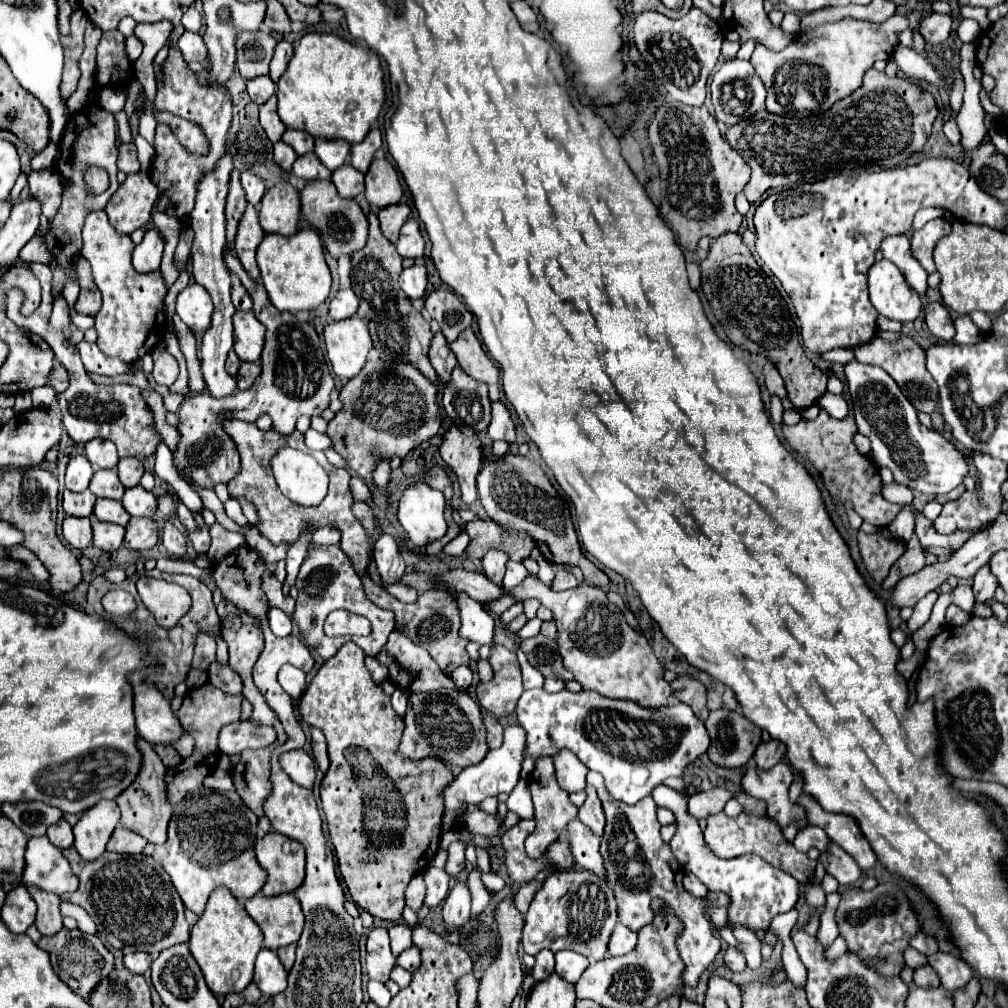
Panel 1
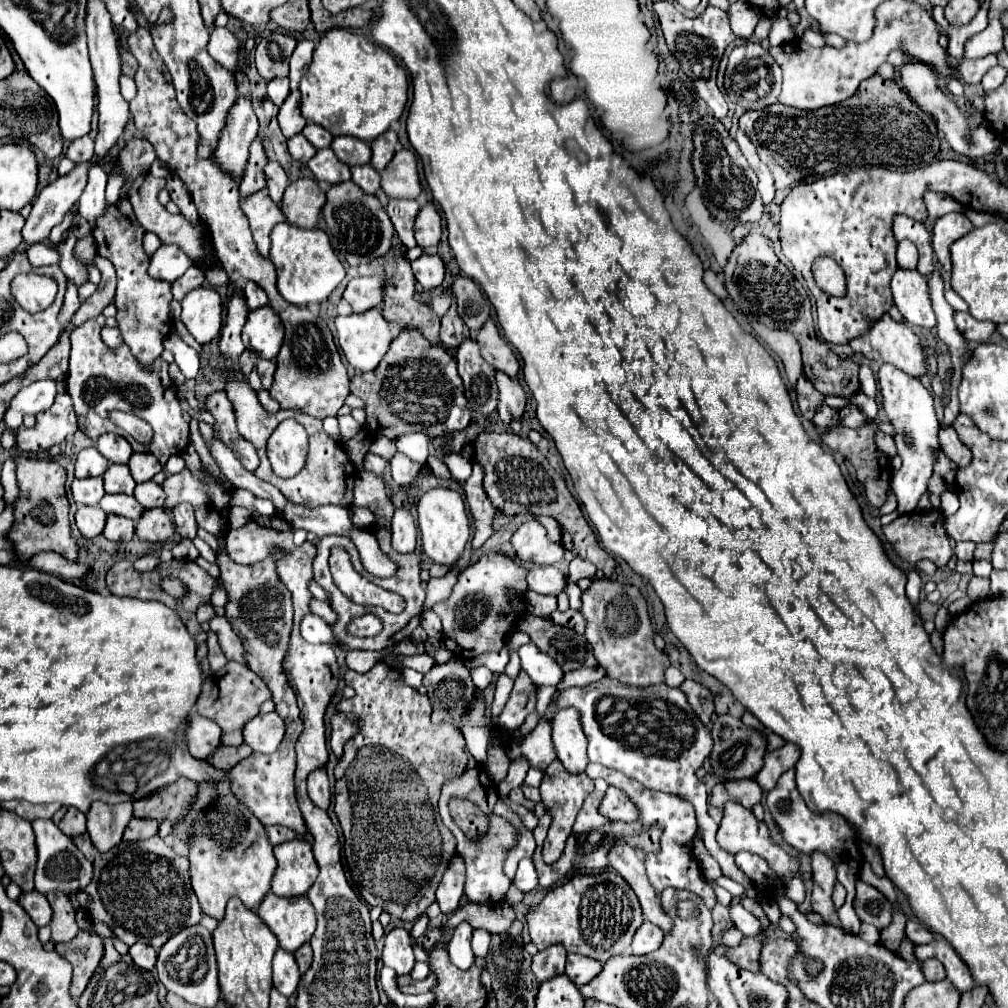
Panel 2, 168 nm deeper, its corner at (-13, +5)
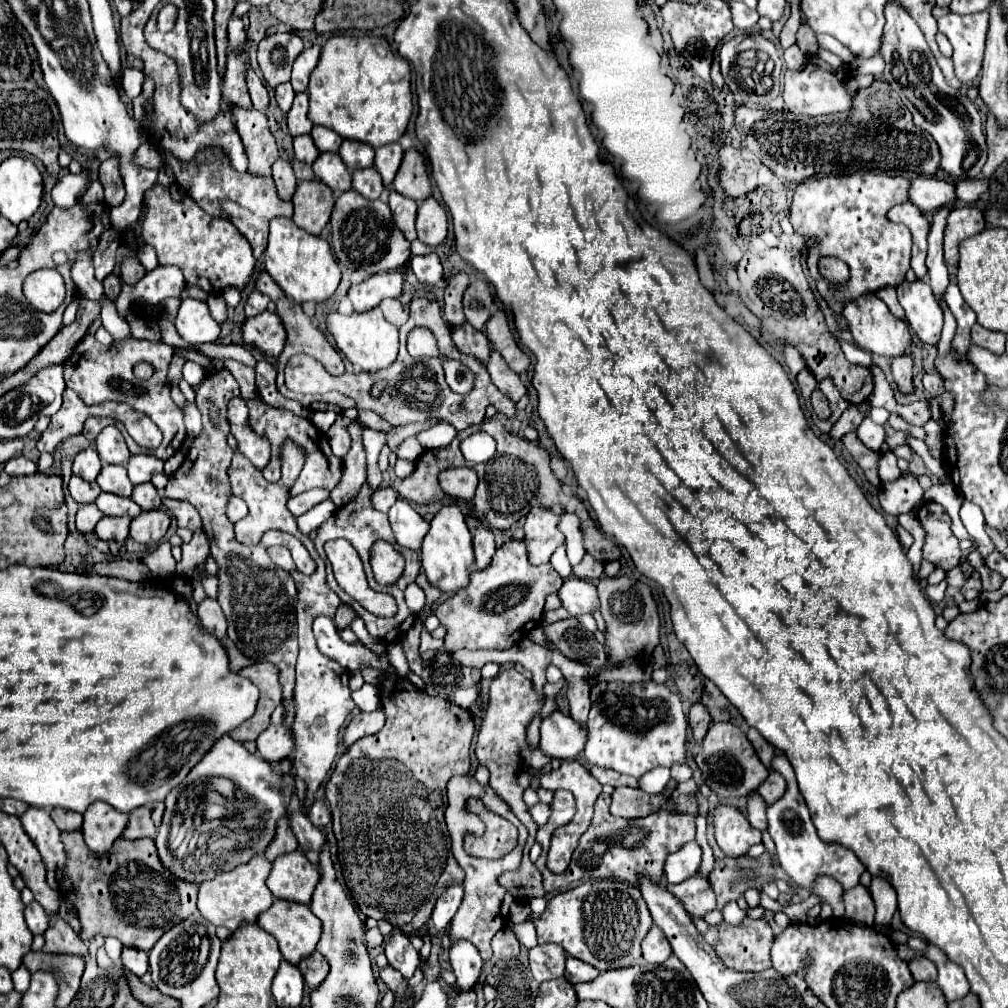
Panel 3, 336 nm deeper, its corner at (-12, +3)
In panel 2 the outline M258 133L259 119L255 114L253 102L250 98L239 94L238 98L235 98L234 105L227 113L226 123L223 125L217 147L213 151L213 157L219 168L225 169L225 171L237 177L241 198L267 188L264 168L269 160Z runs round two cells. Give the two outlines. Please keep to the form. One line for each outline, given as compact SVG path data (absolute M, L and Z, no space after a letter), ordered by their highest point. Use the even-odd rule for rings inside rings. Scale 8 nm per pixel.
M239 94L227 113L226 123L213 151L219 168L241 180L252 141L258 138L258 133L259 119L255 114L253 102Z
M261 138L252 141L249 157L243 169L243 175L239 180L239 192L241 198L258 190L267 188L266 177L264 174L265 165L269 163L266 150L263 147Z

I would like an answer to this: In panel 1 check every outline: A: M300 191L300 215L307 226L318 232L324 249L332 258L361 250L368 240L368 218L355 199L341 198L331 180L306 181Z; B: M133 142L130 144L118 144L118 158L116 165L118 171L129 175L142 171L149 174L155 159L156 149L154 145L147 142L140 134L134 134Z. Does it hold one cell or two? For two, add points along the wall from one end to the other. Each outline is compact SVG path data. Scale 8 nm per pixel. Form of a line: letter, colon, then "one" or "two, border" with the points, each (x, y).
A: one
B: two, border (133, 141), (136, 156), (140, 170)

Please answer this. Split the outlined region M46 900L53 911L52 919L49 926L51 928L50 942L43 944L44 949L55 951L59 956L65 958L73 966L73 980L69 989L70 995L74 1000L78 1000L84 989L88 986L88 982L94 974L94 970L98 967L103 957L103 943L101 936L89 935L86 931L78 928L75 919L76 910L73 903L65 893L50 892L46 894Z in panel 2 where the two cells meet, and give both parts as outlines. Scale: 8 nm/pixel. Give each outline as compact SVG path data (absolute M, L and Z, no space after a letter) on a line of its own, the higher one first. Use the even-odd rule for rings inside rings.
M50 892L46 900L53 911L49 926L51 928L51 943L66 943L78 936L80 928L75 919L76 910L65 893Z
M80 930L78 936L72 941L66 943L47 942L43 946L48 951L55 951L72 964L73 980L71 980L69 992L74 1000L78 1000L102 960L101 936L89 935L86 931Z

